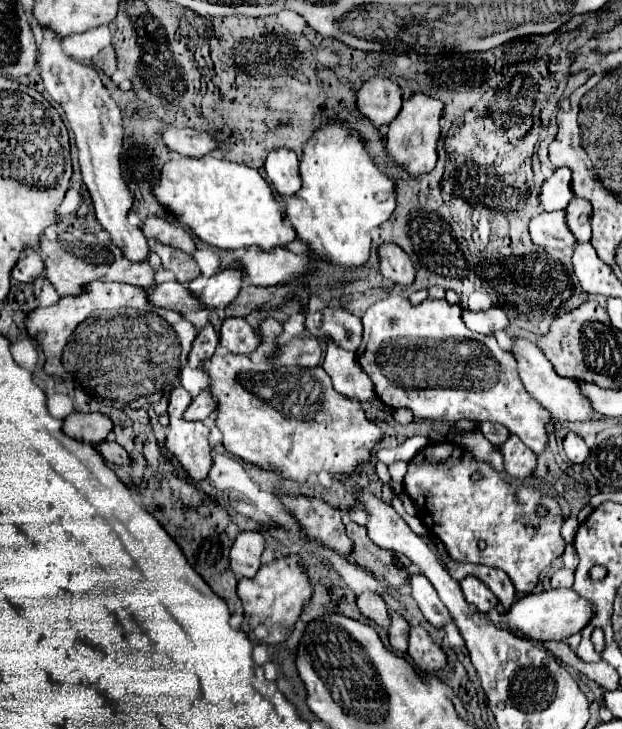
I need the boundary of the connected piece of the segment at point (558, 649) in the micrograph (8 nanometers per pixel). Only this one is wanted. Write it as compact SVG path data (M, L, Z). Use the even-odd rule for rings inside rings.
M544 642L546 650L550 650L552 654L556 654L556 658L560 658L564 664L568 666L578 666L580 658L572 652L572 648L566 642Z

